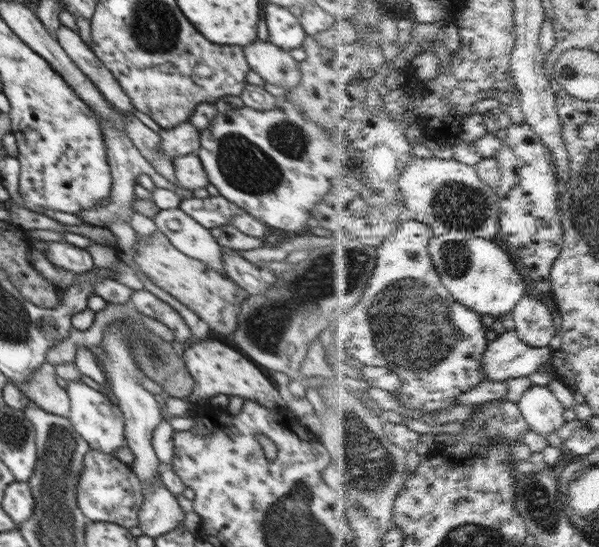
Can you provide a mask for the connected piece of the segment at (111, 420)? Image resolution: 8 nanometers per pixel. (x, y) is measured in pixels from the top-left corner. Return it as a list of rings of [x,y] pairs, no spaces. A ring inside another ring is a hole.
[[[68,381],[63,383],[64,389],[70,401],[70,413],[67,417],[79,433],[88,443],[91,449],[97,449],[102,453],[115,456],[115,453],[127,445],[125,438],[125,419],[117,405],[111,403],[103,393],[91,389],[84,382]]]

